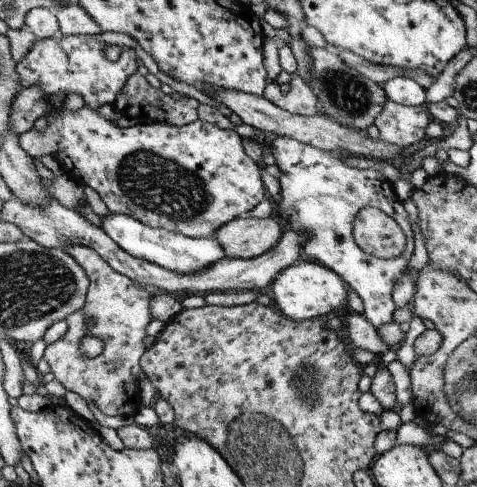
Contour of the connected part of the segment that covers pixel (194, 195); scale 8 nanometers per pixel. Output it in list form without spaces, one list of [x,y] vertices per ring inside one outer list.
[[[86,104],[75,111],[67,109],[64,105],[60,109],[50,107],[46,114],[46,128],[42,130],[41,126],[34,126],[29,131],[23,132],[19,136],[19,145],[32,158],[47,154],[54,156],[59,160],[64,172],[82,185],[88,185],[98,192],[110,213],[124,213],[151,227],[163,228],[173,233],[199,239],[212,237],[214,231],[217,231],[223,224],[240,218],[241,214],[250,212],[257,204],[268,198],[267,188],[261,179],[260,166],[251,157],[248,157],[244,151],[244,146],[242,146],[241,136],[232,129],[222,129],[213,123],[200,121],[200,119],[182,126],[169,125],[168,123],[138,123],[134,126],[120,127],[113,121],[101,117],[97,110],[92,110]]]

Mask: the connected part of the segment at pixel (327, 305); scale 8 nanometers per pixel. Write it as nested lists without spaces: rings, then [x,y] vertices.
[[[302,258],[276,276],[271,284],[276,309],[295,321],[322,318],[349,301],[347,282],[331,268]]]

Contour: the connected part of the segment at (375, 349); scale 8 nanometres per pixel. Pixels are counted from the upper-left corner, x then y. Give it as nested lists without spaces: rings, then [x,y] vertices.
[[[362,313],[348,315],[344,323],[344,330],[347,331],[348,340],[356,348],[368,350],[375,355],[383,354],[389,350],[389,346],[377,333],[377,328]]]

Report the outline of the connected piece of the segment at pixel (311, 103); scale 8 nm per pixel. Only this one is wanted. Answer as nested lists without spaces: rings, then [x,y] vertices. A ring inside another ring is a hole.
[[[296,72],[292,73],[289,85],[290,90],[286,94],[282,94],[280,85],[269,81],[263,97],[293,115],[314,116],[320,112],[317,94],[304,78]]]

